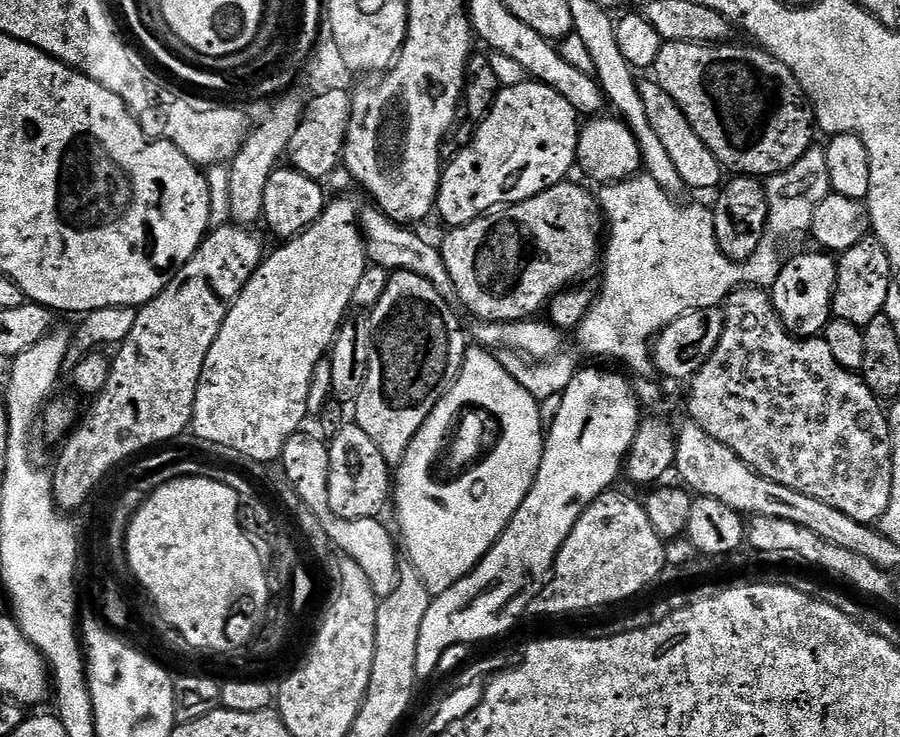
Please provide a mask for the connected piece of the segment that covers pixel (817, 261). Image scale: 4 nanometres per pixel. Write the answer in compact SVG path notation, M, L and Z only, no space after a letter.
M824 250L815 251L804 252L793 260L785 259L770 289L772 305L784 329L801 338L819 337L833 319L832 295L836 289L837 257Z

